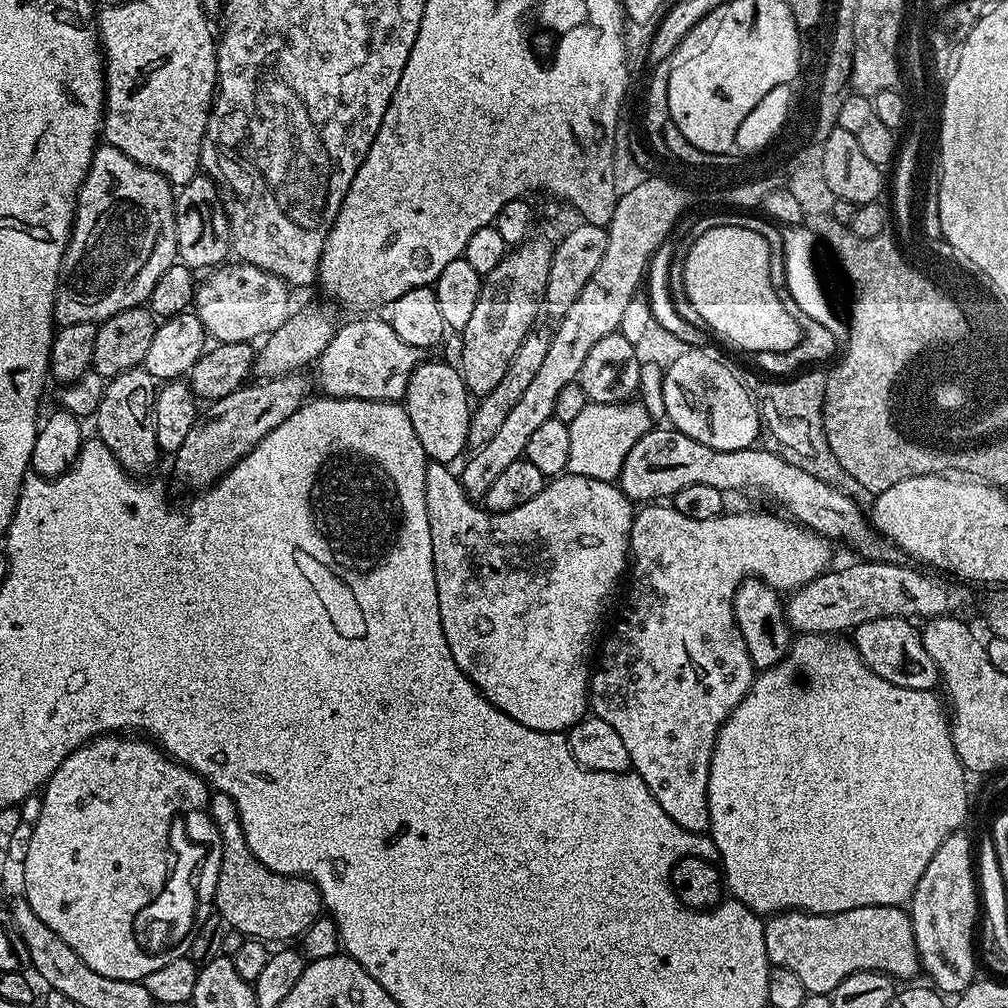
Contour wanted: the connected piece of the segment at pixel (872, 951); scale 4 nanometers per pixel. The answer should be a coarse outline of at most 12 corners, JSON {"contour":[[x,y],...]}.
{"contour":[[900,906],[765,923],[769,965],[814,996],[855,972],[921,971]]}

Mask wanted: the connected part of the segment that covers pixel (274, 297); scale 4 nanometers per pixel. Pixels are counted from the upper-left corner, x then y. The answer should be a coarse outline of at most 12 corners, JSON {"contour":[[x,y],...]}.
{"contour":[[221,265],[196,315],[219,343],[267,337],[292,313],[284,281]]}

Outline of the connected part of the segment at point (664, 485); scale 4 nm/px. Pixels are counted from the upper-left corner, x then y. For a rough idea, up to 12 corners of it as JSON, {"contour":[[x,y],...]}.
{"contour":[[677,428],[634,442],[618,487],[761,492],[863,559],[901,563],[865,509],[760,446],[716,452]]}

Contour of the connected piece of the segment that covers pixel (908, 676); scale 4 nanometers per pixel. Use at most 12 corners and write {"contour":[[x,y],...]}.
{"contour":[[903,616],[854,629],[866,666],[894,686],[932,692],[942,677]]}

